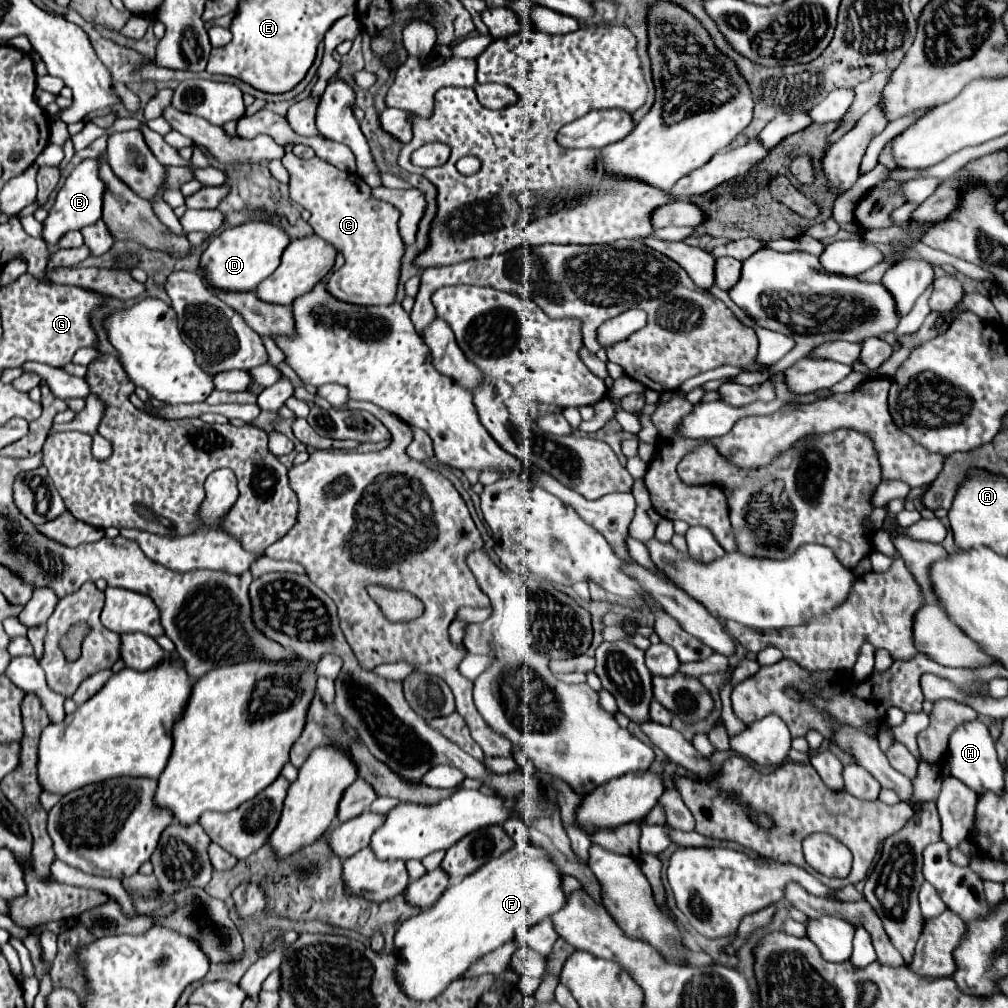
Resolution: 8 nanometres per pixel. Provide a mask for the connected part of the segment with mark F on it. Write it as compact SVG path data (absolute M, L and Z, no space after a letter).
M532 841L516 843L512 849L508 849L508 853L502 853L500 857L488 861L488 865L482 865L476 873L464 877L458 883L452 883L432 909L424 909L422 913L406 919L396 931L394 945L400 955L400 965L396 967L396 973L406 995L416 1001L430 1001L438 997L450 981L462 979L462 973L476 959L506 942L513 941L518 931L536 925L552 913L558 913L566 901L560 883L562 875L552 863L550 855Z

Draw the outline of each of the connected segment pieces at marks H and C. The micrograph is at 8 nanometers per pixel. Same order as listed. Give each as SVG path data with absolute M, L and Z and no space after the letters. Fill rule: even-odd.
M968 721L950 735L948 761L950 761L950 773L956 779L960 779L966 787L970 787L974 793L978 795L980 793L996 793L996 795L1004 793L1004 769L996 757L994 739L990 737L990 731L984 723Z
M286 153L282 165L290 171L290 199L312 213L310 227L336 245L346 259L344 267L330 277L328 291L336 299L356 305L394 303L404 255L404 241L398 233L400 211L376 199L360 175L342 173L318 157L300 159L294 153Z

